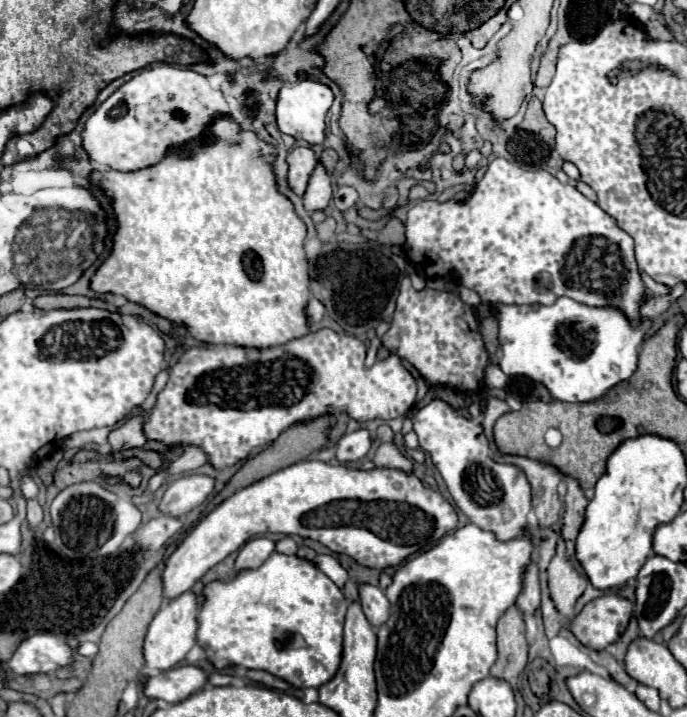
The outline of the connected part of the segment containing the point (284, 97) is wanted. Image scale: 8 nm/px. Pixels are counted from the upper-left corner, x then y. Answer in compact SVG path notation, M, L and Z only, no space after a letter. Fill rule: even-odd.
M299 79L295 85L283 85L277 97L277 125L283 133L293 135L297 139L303 139L311 145L323 143L325 139L325 113L331 107L333 95L325 85L311 83L307 79Z

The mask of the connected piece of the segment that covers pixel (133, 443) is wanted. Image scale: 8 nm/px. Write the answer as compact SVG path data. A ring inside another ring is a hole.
M135 417L135 419L129 419L127 423L123 423L121 427L113 429L107 435L107 443L109 443L111 451L117 453L117 451L123 451L123 449L143 447L145 445L145 437L143 437L141 425L143 425L143 419Z

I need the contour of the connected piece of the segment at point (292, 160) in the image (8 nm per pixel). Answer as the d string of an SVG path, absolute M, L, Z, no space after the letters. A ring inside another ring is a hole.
M293 147L293 149L289 149L285 161L289 165L287 183L289 183L293 193L303 197L307 183L309 183L309 177L313 173L313 169L317 167L319 159L311 147Z

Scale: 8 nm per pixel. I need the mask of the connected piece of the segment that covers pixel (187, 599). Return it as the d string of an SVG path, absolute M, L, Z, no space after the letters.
M183 593L175 599L165 599L165 603L161 605L161 609L157 611L157 615L153 617L147 635L145 635L145 643L143 643L143 655L145 655L145 663L151 669L171 669L175 665L179 665L185 655L191 651L191 647L195 645L195 631L197 631L197 601L193 593Z

